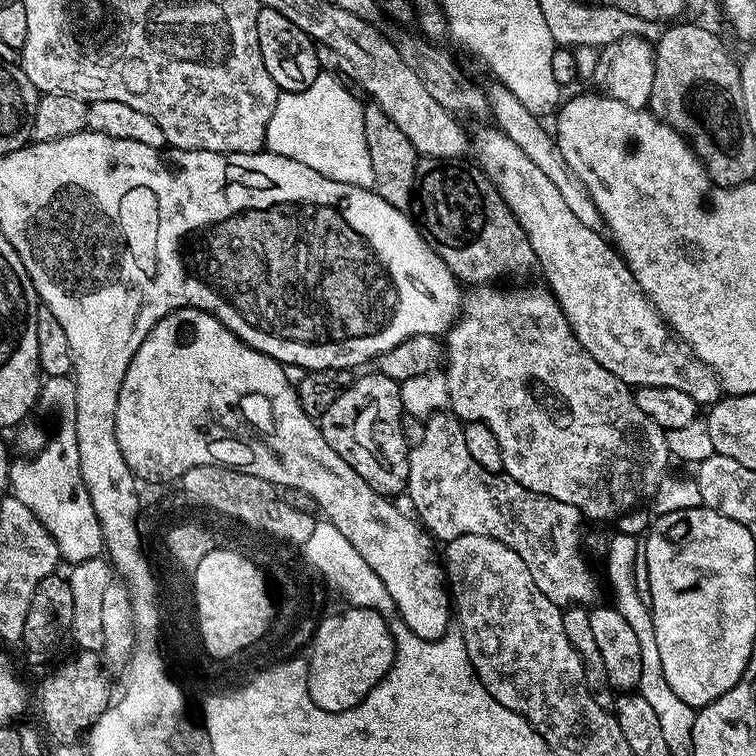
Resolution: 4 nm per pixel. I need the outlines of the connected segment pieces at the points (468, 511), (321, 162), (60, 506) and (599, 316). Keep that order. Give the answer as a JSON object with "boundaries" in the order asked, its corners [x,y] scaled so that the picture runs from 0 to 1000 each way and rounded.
{"boundaries":[[[[597,544],[575,545],[573,550],[561,556],[561,561],[562,574],[557,587],[544,590],[540,601],[540,643],[537,647],[537,652],[541,653],[548,664],[554,692],[582,717],[599,714],[611,706],[638,706],[643,712],[653,712],[659,717],[675,722],[675,728],[680,728],[680,733],[685,733],[685,738],[690,738],[690,743],[696,743],[696,754],[701,754],[701,759],[706,759],[706,770],[712,770],[712,780],[717,780],[717,786],[722,786],[722,791],[728,791],[728,796],[733,796],[738,802],[782,800],[784,798],[782,794],[792,786],[794,778],[796,783],[796,772],[795,769],[794,772],[788,769],[788,762],[783,758],[782,749],[772,742],[772,735],[767,731],[767,692],[770,692],[770,684],[766,675],[749,664],[738,664],[737,661],[730,661],[726,656],[714,656],[710,651],[696,648],[685,638],[676,635],[669,627],[640,624],[638,616],[632,616],[632,611],[627,611],[627,604],[623,603],[622,595],[616,595],[614,561]]],[[[434,93],[414,101],[405,119],[372,122],[362,151],[357,151],[357,167],[352,167],[349,196],[373,209],[389,209],[389,214],[399,214],[399,220],[410,220],[431,235],[492,239],[495,220],[489,220],[484,198],[481,138],[467,122]]],[[[65,497],[57,504],[53,516],[53,529],[63,533],[66,538],[79,544],[79,562],[74,573],[60,581],[57,593],[52,598],[38,602],[15,615],[11,622],[11,639],[15,655],[24,659],[24,664],[45,675],[45,680],[61,696],[63,704],[71,712],[81,742],[91,747],[103,743],[114,743],[119,738],[134,734],[138,730],[138,713],[135,712],[135,696],[130,690],[130,680],[124,680],[124,664],[119,664],[119,653],[114,646],[114,638],[108,630],[108,611],[103,606],[103,574],[101,573],[101,504],[95,497]]],[[[655,167],[635,169],[622,180],[622,201],[630,205],[628,216],[646,231],[647,238],[661,253],[661,259],[672,269],[672,275],[683,286],[683,292],[698,310],[698,319],[706,331],[713,358],[720,358],[725,369],[722,381],[735,393],[743,415],[751,423],[757,440],[767,456],[796,484],[807,489],[812,500],[837,515],[854,511],[892,511],[902,521],[913,521],[922,537],[940,537],[954,528],[952,501],[917,468],[910,456],[893,443],[873,419],[873,413],[857,398],[856,389],[844,378],[820,335],[792,306],[776,303],[765,294],[763,284],[749,272],[747,265],[738,257],[738,250],[706,220],[705,214]]]]}

